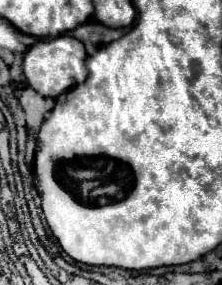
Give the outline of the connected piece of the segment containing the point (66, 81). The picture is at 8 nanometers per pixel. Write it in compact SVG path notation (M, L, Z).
M61 35L57 39L37 41L33 47L27 49L23 59L23 73L27 77L27 83L43 97L59 97L63 91L81 85L87 79L87 67L85 67L85 47L79 39L71 35Z

